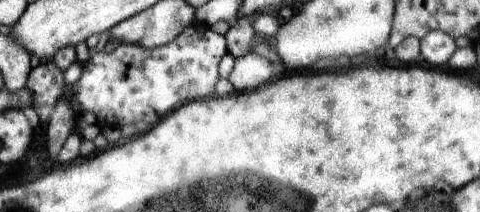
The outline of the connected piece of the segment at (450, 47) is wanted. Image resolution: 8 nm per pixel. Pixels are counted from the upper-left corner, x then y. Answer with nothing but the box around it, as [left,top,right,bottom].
[420,30,457,67]

